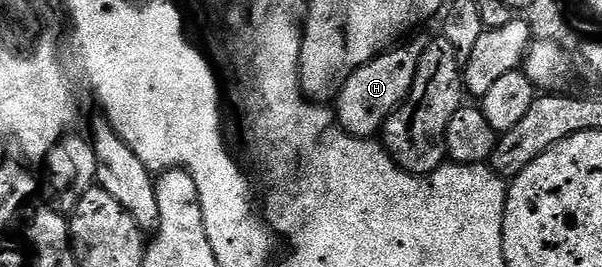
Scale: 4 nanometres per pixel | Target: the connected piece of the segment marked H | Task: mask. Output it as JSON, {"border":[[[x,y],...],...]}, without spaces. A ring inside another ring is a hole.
{"border":[[[425,43],[404,45],[397,44],[374,60],[362,64],[362,68],[354,71],[342,84],[340,93],[334,99],[334,113],[336,121],[350,136],[375,139],[383,131],[388,117],[407,100],[416,79],[420,57],[424,55]]]}

